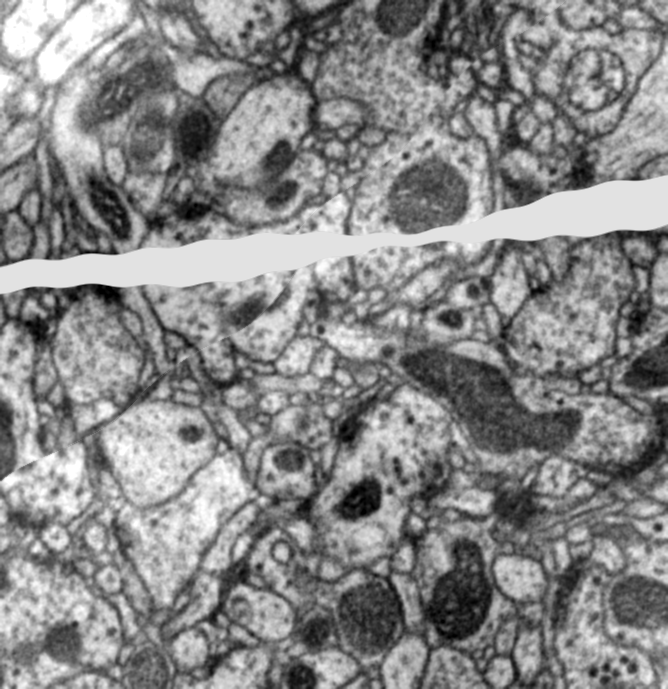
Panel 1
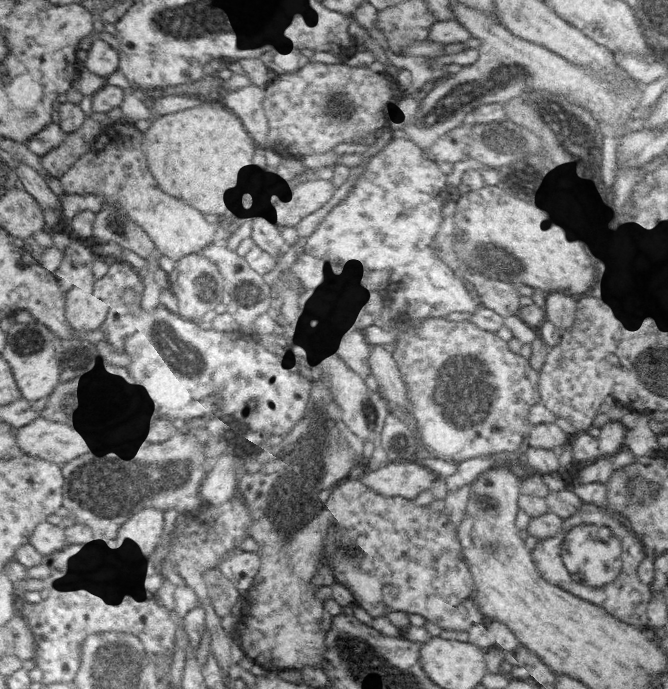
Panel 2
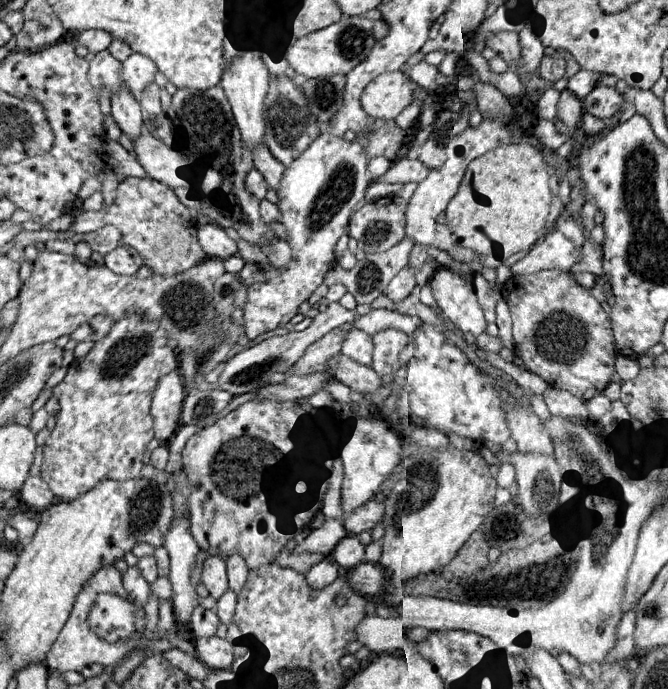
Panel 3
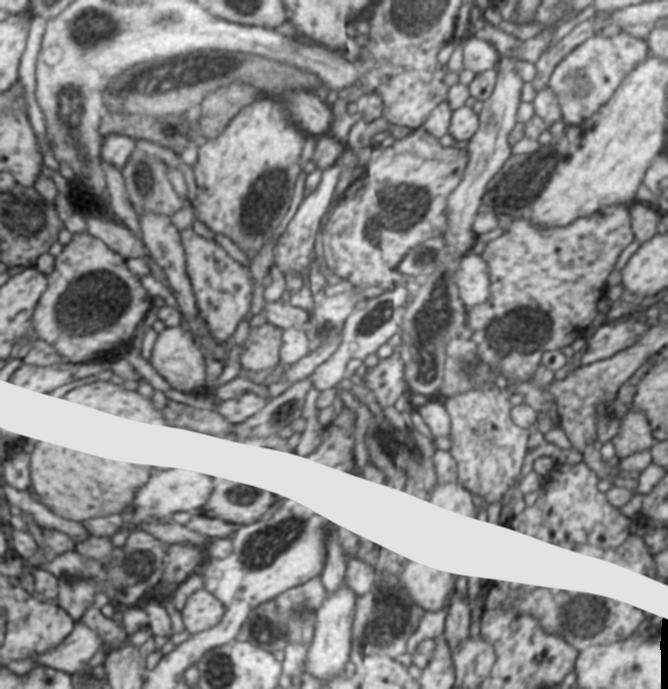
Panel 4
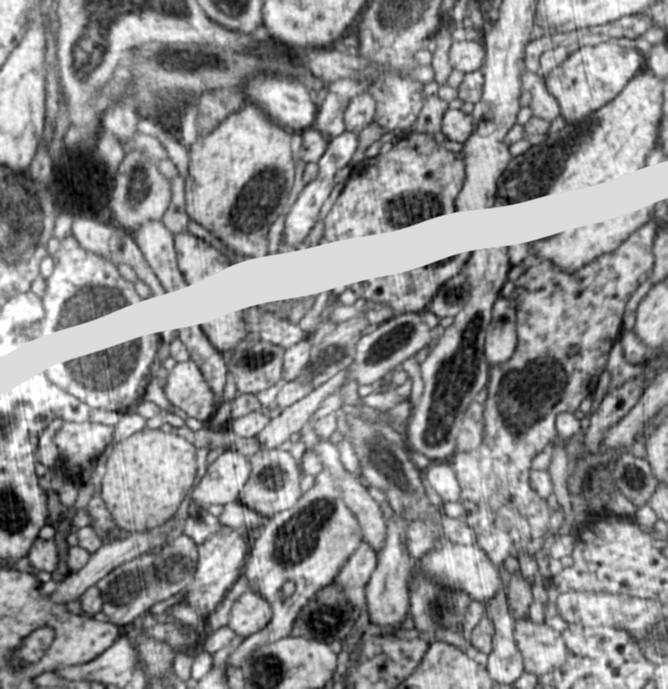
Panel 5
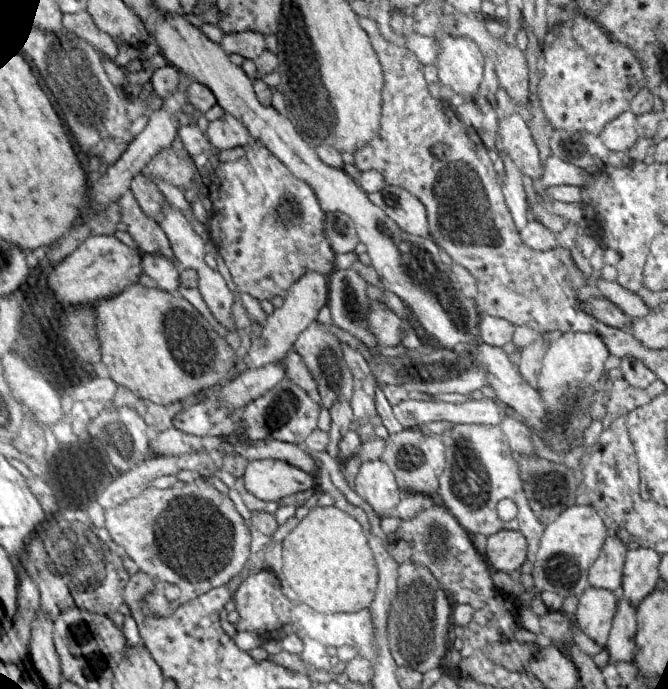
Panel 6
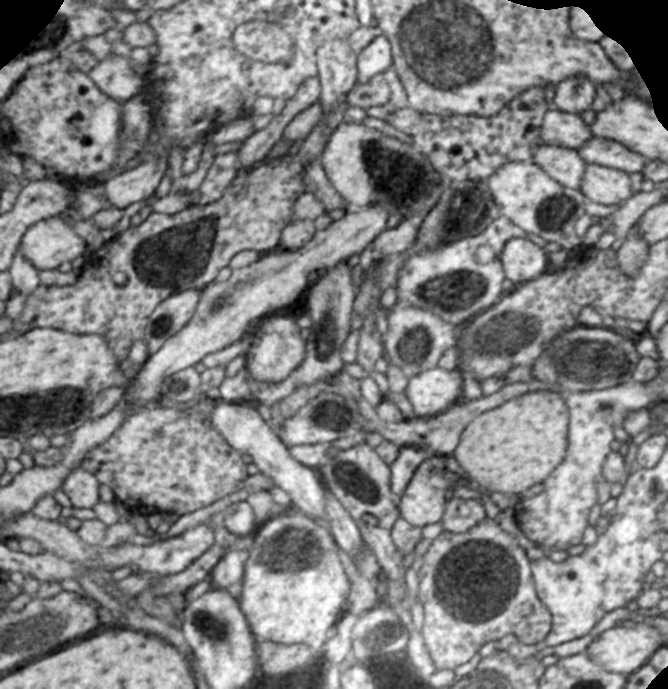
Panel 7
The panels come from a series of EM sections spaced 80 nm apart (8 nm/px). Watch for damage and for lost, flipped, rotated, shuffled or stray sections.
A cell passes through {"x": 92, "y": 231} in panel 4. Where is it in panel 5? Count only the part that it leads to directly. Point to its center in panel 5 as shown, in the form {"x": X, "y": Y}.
{"x": 113, "y": 244}

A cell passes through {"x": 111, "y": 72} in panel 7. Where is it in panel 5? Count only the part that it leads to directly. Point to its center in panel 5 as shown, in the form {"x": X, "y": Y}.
{"x": 667, "y": 503}

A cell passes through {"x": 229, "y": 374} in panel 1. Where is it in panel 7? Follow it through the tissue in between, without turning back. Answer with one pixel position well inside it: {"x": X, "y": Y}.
{"x": 423, "y": 501}

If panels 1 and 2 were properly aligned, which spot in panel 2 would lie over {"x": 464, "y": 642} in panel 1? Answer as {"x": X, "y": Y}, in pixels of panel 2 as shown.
{"x": 71, "y": 499}

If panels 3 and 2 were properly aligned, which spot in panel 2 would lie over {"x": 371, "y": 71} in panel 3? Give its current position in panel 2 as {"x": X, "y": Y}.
{"x": 62, "y": 319}

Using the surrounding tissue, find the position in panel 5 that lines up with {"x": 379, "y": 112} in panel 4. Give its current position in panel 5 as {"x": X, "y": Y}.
{"x": 371, "y": 117}

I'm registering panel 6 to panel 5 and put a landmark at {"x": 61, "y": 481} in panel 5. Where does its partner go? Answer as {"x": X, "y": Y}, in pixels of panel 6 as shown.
{"x": 281, "y": 638}

